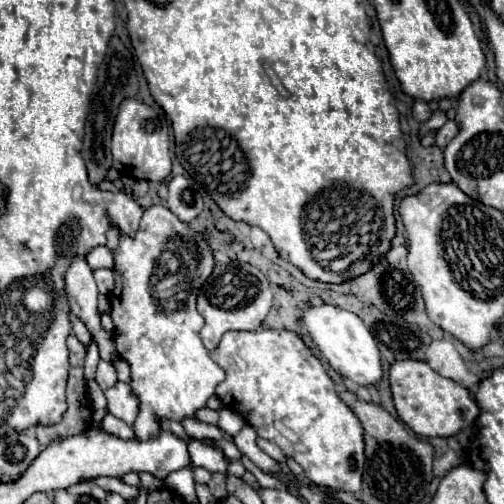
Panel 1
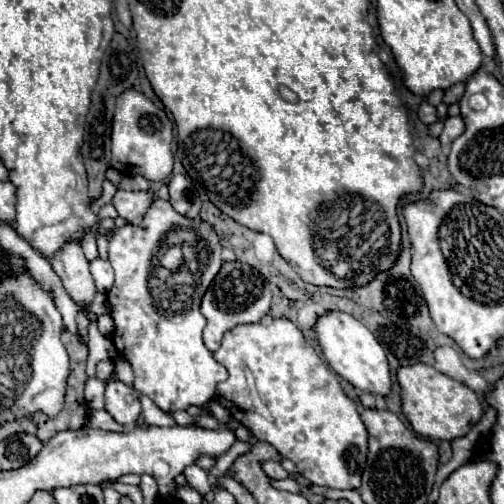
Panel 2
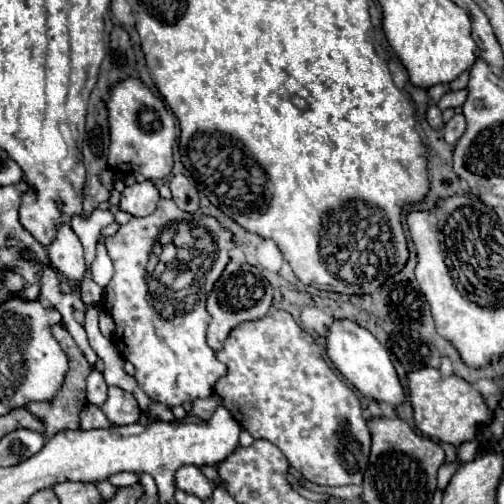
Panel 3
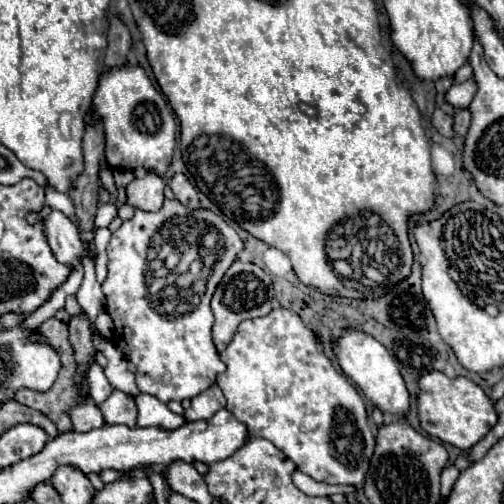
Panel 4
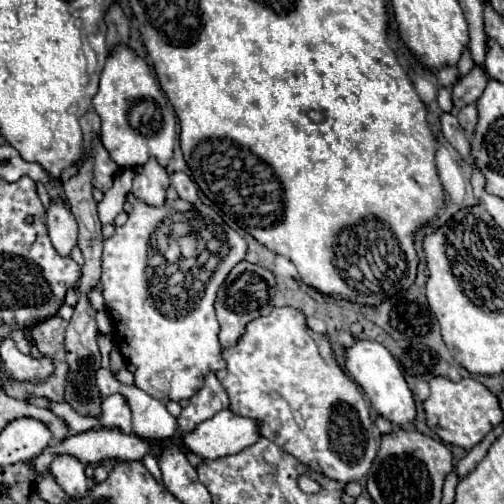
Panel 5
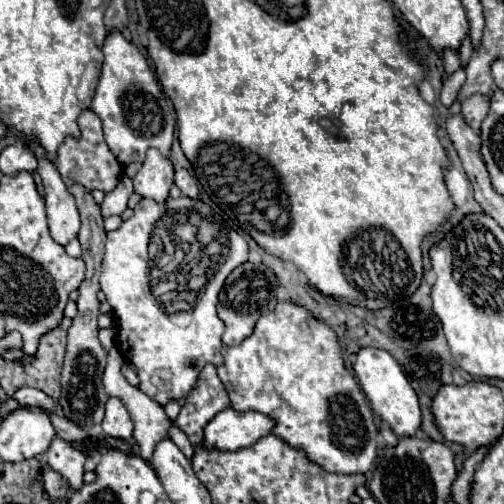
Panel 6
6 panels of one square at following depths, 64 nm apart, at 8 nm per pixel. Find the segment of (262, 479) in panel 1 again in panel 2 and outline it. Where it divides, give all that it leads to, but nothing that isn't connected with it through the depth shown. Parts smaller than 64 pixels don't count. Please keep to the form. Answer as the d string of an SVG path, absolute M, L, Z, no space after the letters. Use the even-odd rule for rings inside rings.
M289 478L284 480L270 479L270 482L275 488L279 490L285 490L292 493L301 492L301 486L297 482Z

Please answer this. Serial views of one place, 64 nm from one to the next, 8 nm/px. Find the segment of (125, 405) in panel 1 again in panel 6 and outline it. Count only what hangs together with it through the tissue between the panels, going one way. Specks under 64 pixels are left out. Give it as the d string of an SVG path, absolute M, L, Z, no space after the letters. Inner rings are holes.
M108 398L106 402L106 416L102 420L102 430L106 436L116 436L128 440L132 436L132 420L128 410L124 408L122 400Z

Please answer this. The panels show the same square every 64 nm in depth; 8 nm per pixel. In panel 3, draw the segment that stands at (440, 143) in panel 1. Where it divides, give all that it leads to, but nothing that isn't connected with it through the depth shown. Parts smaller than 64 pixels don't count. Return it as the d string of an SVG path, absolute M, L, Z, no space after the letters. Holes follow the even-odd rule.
M454 114L454 116L446 122L446 126L444 126L444 140L448 142L450 148L452 148L454 142L464 134L464 130L466 130L466 122L464 122L464 116L462 116L462 114Z

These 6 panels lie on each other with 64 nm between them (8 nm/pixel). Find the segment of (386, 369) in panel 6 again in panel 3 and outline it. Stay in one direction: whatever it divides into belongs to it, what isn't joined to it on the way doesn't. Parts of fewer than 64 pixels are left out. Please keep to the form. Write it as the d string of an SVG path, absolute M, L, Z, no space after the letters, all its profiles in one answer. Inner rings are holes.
M334 320L326 328L326 354L332 360L334 368L352 384L356 386L366 398L374 398L378 402L386 402L390 406L398 406L404 400L402 384L396 376L396 370L390 362L388 350L372 336L370 330L362 328L352 320Z

